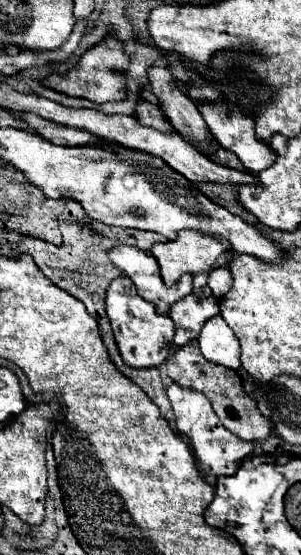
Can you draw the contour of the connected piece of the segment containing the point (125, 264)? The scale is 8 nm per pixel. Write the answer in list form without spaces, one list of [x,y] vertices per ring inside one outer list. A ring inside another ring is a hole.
[[[135,245],[111,247],[109,259],[119,271],[123,271],[125,277],[135,283],[137,293],[145,301],[153,303],[161,315],[167,315],[173,303],[191,293],[191,277],[185,275],[185,279],[179,279],[173,287],[167,287],[159,275],[159,265],[155,263],[153,255]]]

